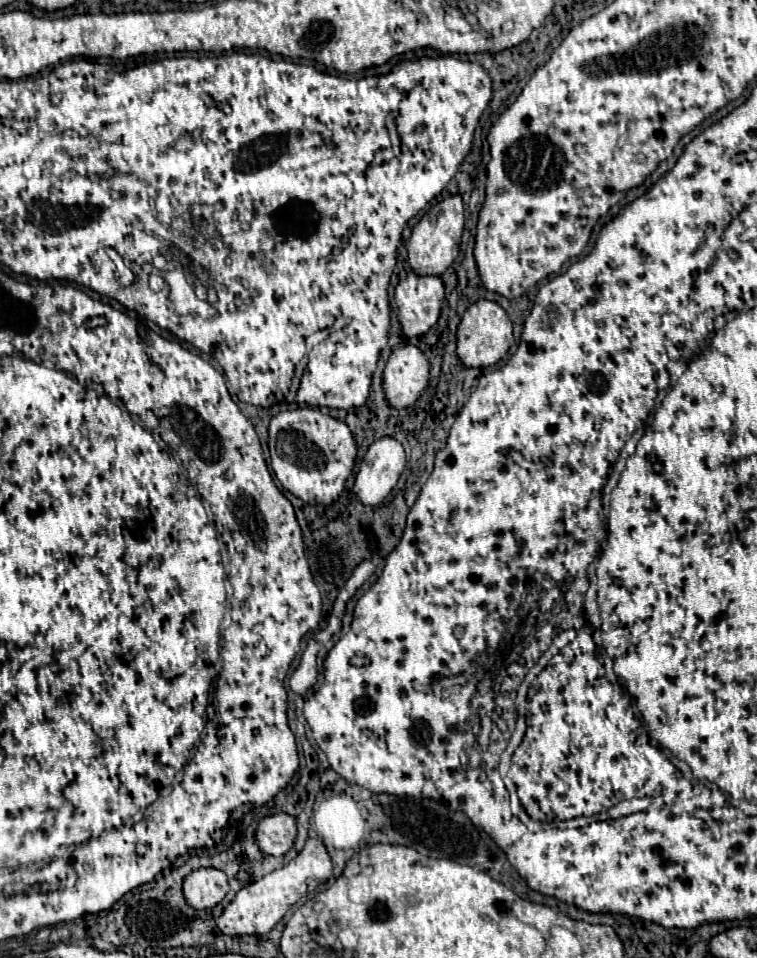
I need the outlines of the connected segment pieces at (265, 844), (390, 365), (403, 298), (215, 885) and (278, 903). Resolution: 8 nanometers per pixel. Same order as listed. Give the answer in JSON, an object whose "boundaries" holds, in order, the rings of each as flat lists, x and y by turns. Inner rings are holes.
{"boundaries":[[[276,813,264,817,256,829,256,843,266,855,284,855,292,849,296,839,296,817]],[[412,343,398,345,384,369,384,393,394,409,410,407,424,393,430,379,430,363,424,351]],[[408,273,394,291,398,319,406,337,418,337,430,331,440,317,444,303,444,283,436,275]],[[196,869,184,879,184,897,194,909,216,907,226,893,228,881,218,869]],[[310,837,304,849,284,867,264,875,256,883,240,889,234,901,224,909,222,917,218,919,218,929,230,937,234,935,264,935,268,933,284,915,286,911,308,891,318,889,328,877,332,875,332,859,318,837]]]}

